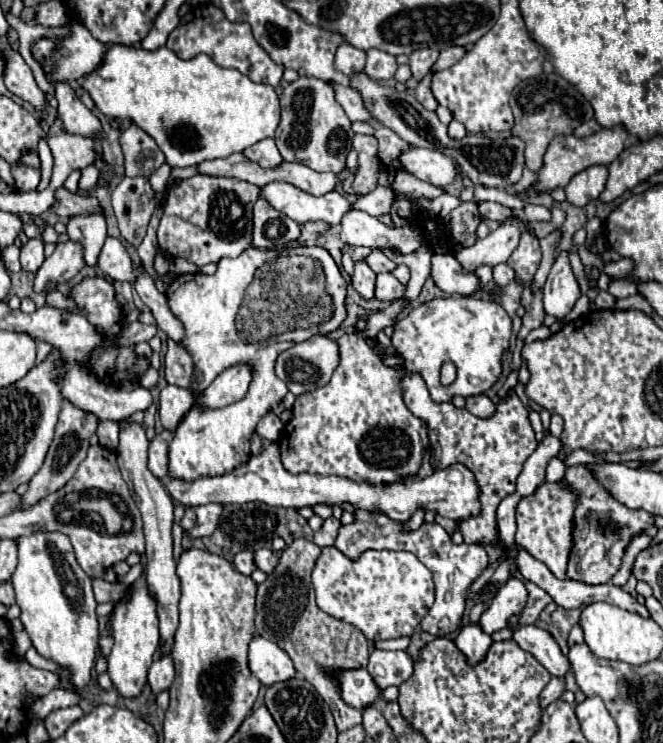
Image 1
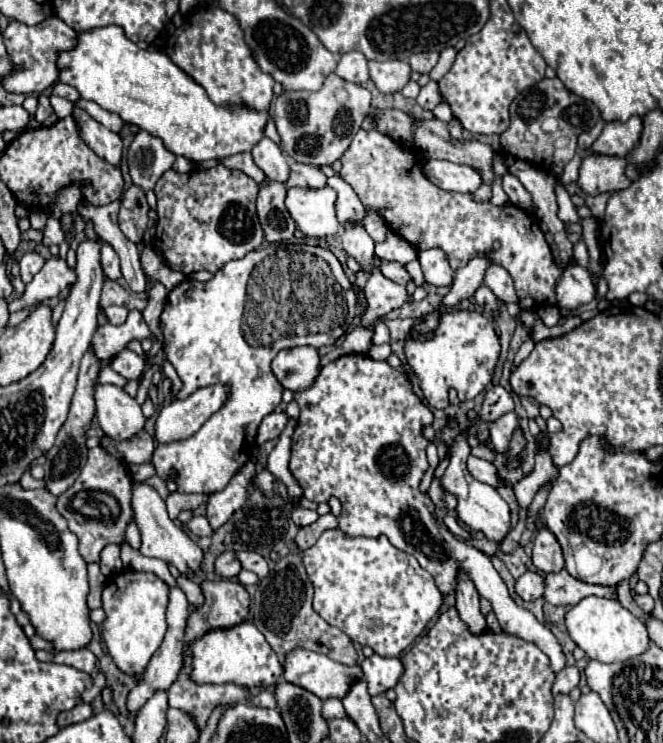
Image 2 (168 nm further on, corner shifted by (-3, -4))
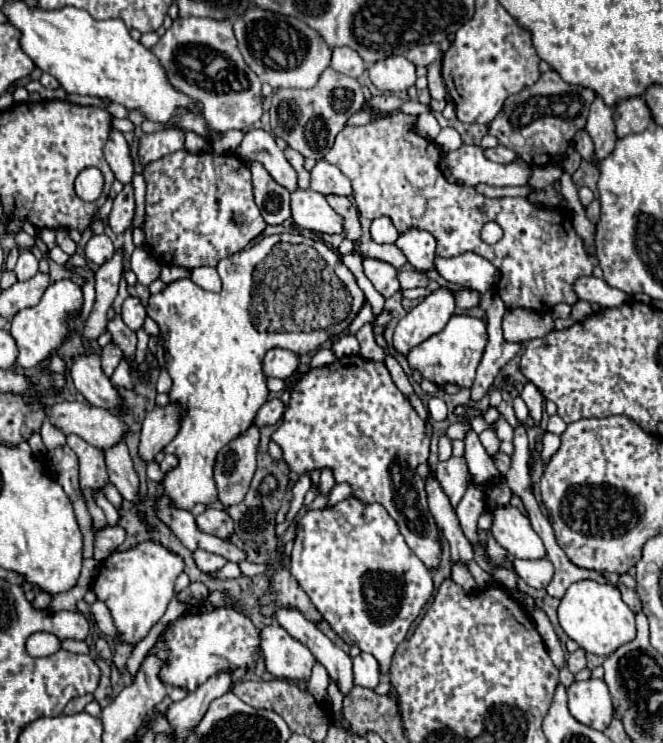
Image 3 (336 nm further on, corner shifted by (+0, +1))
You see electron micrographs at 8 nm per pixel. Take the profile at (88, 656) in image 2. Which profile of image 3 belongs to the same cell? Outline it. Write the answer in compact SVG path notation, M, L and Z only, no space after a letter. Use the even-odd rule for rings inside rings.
M37 632L27 640L27 652L35 658L37 656L49 656L49 654L57 652L59 648L61 648L59 638L53 634L47 634L47 632Z

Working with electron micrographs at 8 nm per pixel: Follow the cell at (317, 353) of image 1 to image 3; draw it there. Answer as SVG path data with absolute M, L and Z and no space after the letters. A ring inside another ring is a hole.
M273 348L263 358L263 372L267 376L287 380L289 376L293 376L297 372L297 368L299 368L299 356L291 350Z

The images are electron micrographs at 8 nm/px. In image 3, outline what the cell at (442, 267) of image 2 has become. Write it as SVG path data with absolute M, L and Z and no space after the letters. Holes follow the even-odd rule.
M409 230L395 242L407 256L409 264L419 272L435 270L435 238L425 230Z

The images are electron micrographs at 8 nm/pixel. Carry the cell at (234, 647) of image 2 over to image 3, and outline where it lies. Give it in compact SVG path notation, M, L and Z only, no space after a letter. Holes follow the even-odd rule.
M215 608L207 614L179 616L173 626L165 630L165 636L151 648L151 652L161 658L169 656L169 664L161 670L161 680L167 686L179 686L193 692L219 670L251 670L261 656L259 638L261 634L249 616L229 608Z

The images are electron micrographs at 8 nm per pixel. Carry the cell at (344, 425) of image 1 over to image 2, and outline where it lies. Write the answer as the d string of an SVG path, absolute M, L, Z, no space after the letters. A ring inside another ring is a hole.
M352 353L352 355L342 355L330 361L326 367L322 367L312 387L304 391L296 391L294 399L300 405L300 417L298 417L298 427L292 435L292 453L290 453L288 467L292 477L302 487L302 495L316 503L327 502L331 496L338 497L342 503L340 529L346 531L346 535L378 537L384 533L394 547L418 559L418 563L434 577L436 587L440 589L442 595L454 591L458 567L466 567L466 571L470 571L470 577L474 579L478 593L494 605L494 613L500 621L500 627L512 635L536 643L550 657L552 671L554 673L562 671L562 667L566 665L566 657L552 631L546 625L538 623L530 611L526 611L524 607L512 601L504 581L492 567L490 559L476 547L458 541L436 519L432 499L420 491L420 481L428 469L428 459L426 459L428 439L422 437L422 427L432 423L432 411L414 395L410 379L404 373L392 369L386 361L374 361L368 355Z

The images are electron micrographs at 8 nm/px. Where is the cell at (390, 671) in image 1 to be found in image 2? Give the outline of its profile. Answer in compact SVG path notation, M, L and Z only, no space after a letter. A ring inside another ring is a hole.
M372 655L362 661L362 673L368 683L370 695L382 695L390 687L394 687L402 675L402 661L398 657L386 659L380 655Z

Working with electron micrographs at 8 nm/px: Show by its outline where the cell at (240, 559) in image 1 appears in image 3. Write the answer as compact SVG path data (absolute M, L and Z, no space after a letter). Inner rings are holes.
M195 550L195 564L203 572L217 572L217 570L221 570L227 564L227 560L223 556L211 554L207 550Z

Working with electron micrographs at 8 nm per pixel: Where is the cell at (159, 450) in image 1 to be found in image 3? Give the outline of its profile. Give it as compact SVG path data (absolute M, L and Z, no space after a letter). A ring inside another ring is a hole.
M57 402L47 408L47 416L65 434L77 434L99 450L109 450L129 432L129 426L109 410L81 402Z

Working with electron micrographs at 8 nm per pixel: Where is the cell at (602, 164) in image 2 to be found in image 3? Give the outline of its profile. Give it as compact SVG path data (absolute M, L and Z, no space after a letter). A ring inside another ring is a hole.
M597 96L591 104L589 120L585 130L589 132L593 144L595 144L595 164L599 164L611 150L615 150L615 124L613 124L613 108L605 106L605 102Z

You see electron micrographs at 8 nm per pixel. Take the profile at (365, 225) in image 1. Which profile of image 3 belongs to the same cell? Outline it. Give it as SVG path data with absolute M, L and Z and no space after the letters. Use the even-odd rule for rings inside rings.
M319 160L311 170L311 188L321 194L339 194L351 196L351 182L341 174L341 170L327 160Z

